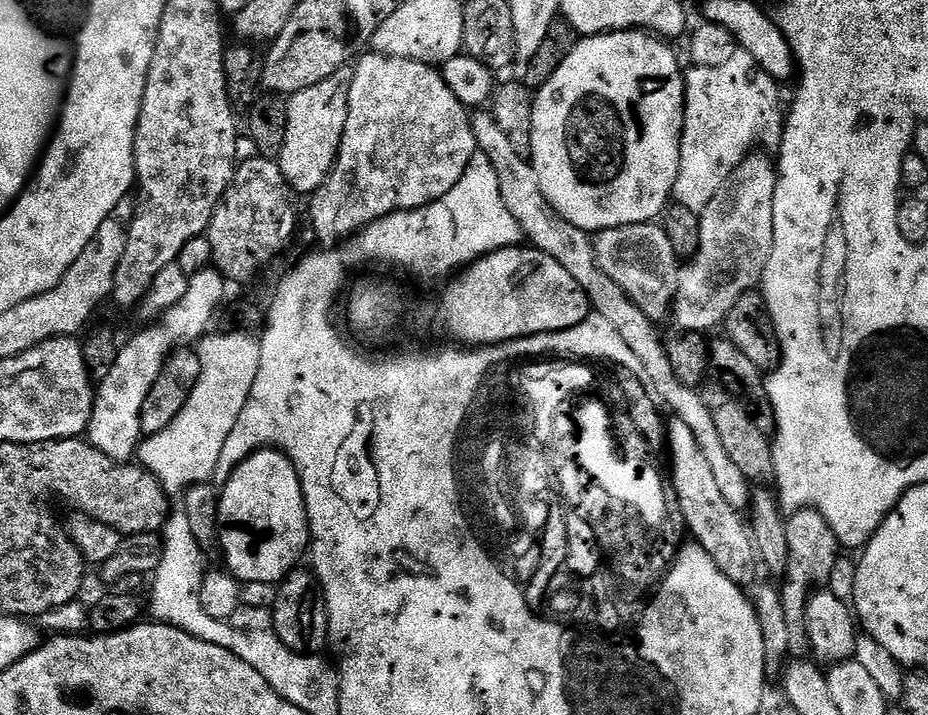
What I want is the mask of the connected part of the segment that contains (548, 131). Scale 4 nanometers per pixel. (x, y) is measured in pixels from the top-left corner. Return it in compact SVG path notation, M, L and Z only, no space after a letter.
M643 30L627 32L603 32L601 36L585 36L577 39L577 44L568 52L568 57L552 72L552 77L535 93L534 130L532 131L532 169L538 174L538 186L542 186L542 194L546 194L546 202L566 222L578 226L583 232L599 234L607 228L646 224L655 221L663 213L673 199L672 187L678 178L680 165L680 143L684 133L684 78L685 69L680 69L680 60L671 48L667 39Z

